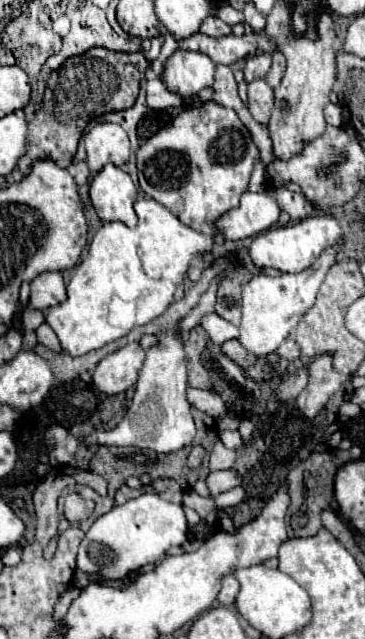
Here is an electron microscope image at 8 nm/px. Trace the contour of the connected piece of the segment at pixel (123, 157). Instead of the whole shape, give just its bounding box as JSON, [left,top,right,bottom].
[86,122,130,172]

